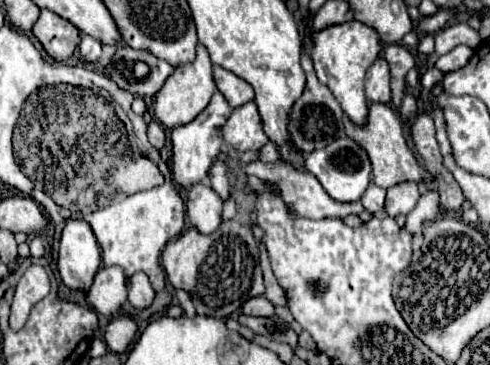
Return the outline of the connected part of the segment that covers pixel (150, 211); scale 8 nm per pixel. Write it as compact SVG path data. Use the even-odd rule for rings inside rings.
M138 143L137 150L141 155L157 163L159 170L165 175L163 187L141 191L139 195L117 197L117 200L112 201L109 207L97 209L91 215L79 215L79 219L91 225L101 245L101 251L103 251L101 257L105 265L119 265L127 277L131 277L137 271L143 271L149 275L153 289L161 291L165 287L165 273L159 265L159 255L171 239L177 239L181 235L183 223L185 223L185 203L171 179L170 168L161 159L160 152L151 143Z

